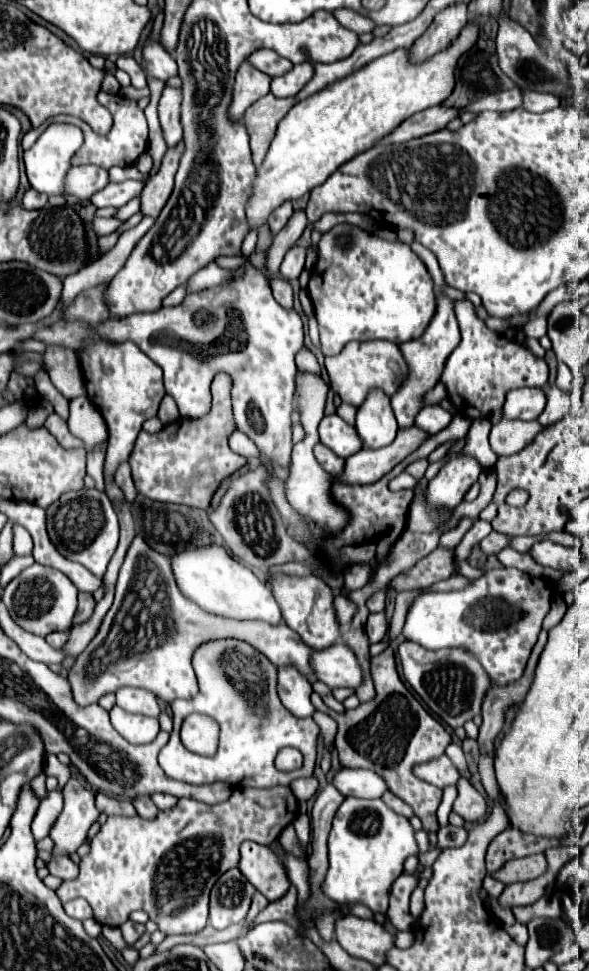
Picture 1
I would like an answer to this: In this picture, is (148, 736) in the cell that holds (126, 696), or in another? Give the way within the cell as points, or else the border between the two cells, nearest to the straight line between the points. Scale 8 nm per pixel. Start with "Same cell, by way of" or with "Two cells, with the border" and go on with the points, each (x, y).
Two cells, with the border (115, 705), (131, 713), (140, 713), (146, 716), (151, 716), (159, 719)

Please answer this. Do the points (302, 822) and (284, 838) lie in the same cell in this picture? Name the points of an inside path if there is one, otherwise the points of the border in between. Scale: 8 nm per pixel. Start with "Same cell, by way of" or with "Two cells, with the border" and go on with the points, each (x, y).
Two cells, with the border (293, 824), (294, 828), (296, 829), (298, 840), (305, 848), (308, 848)

